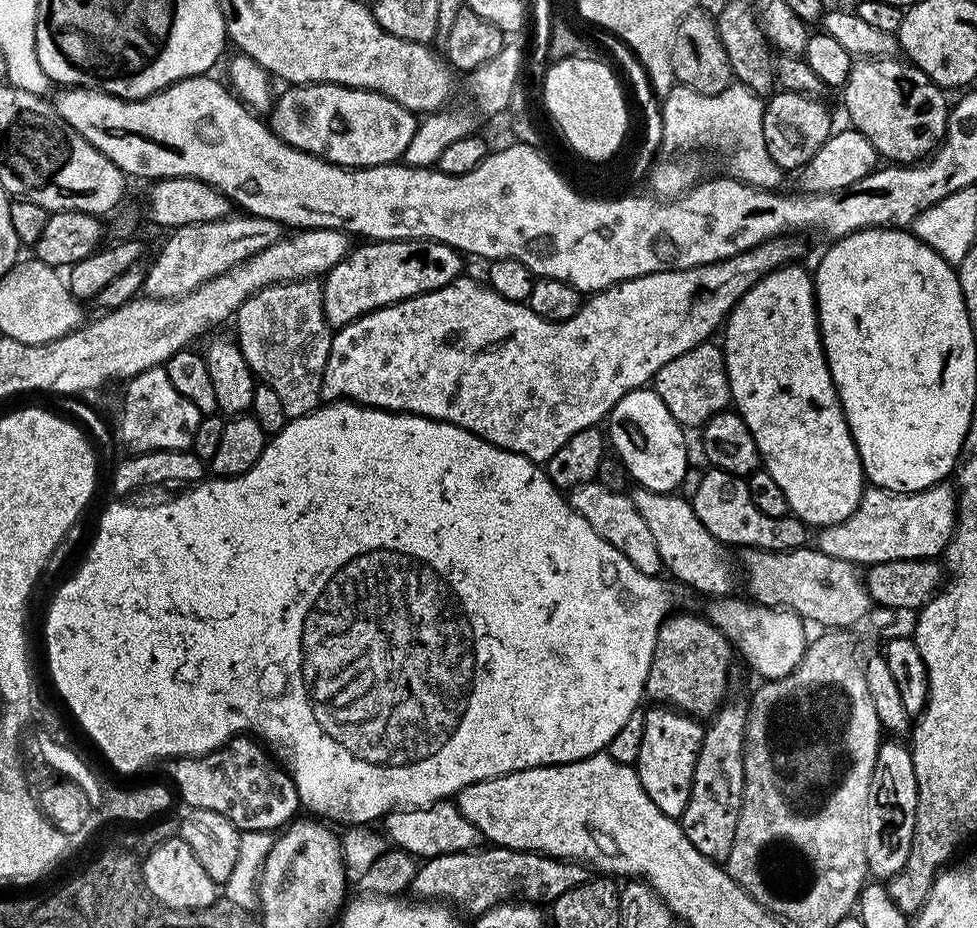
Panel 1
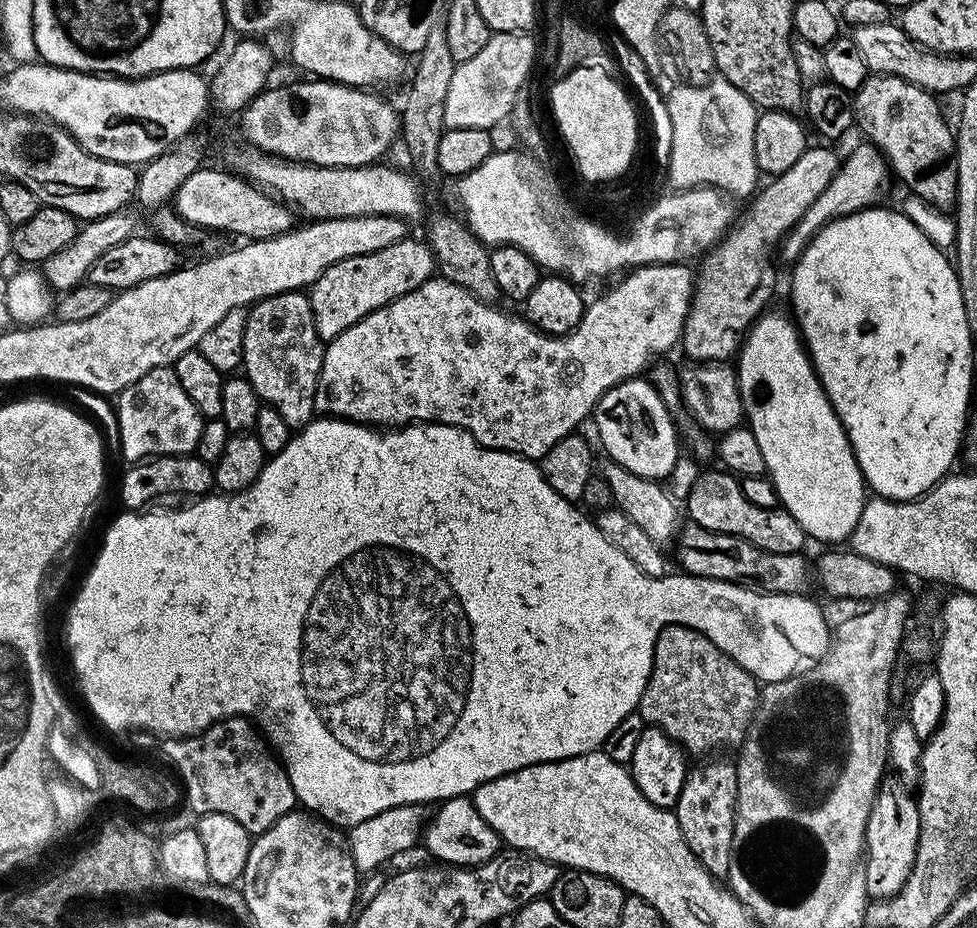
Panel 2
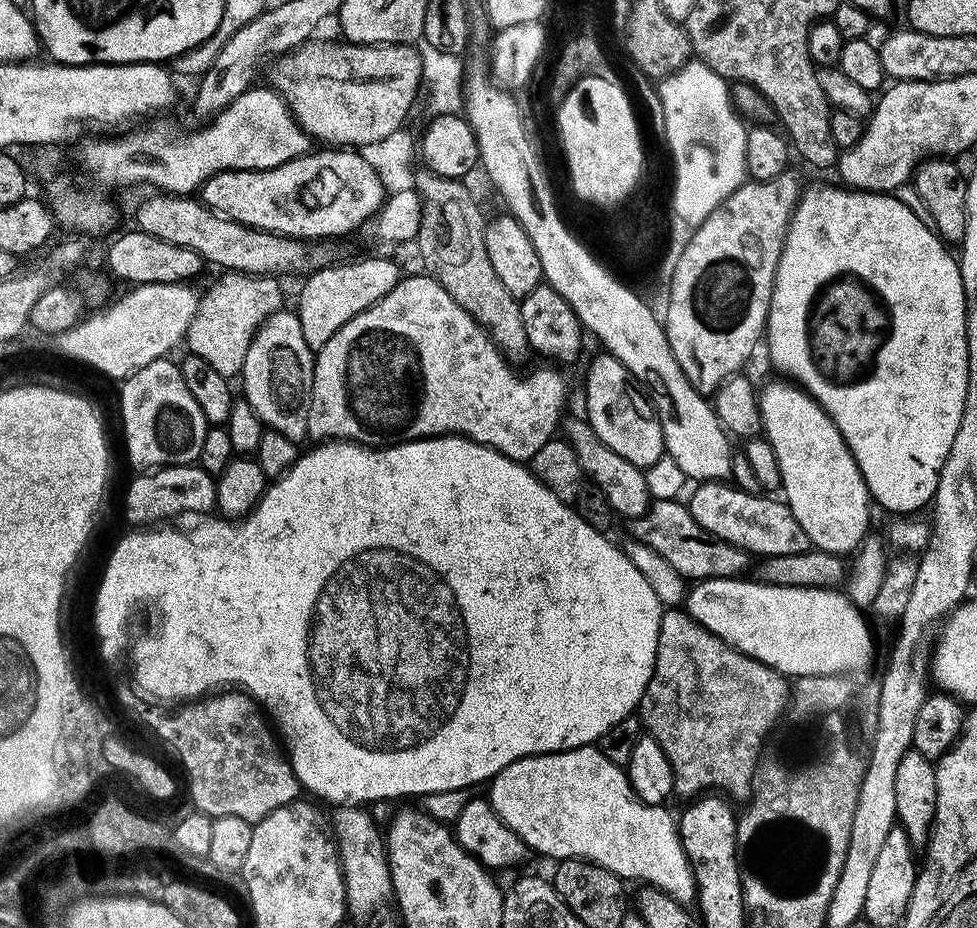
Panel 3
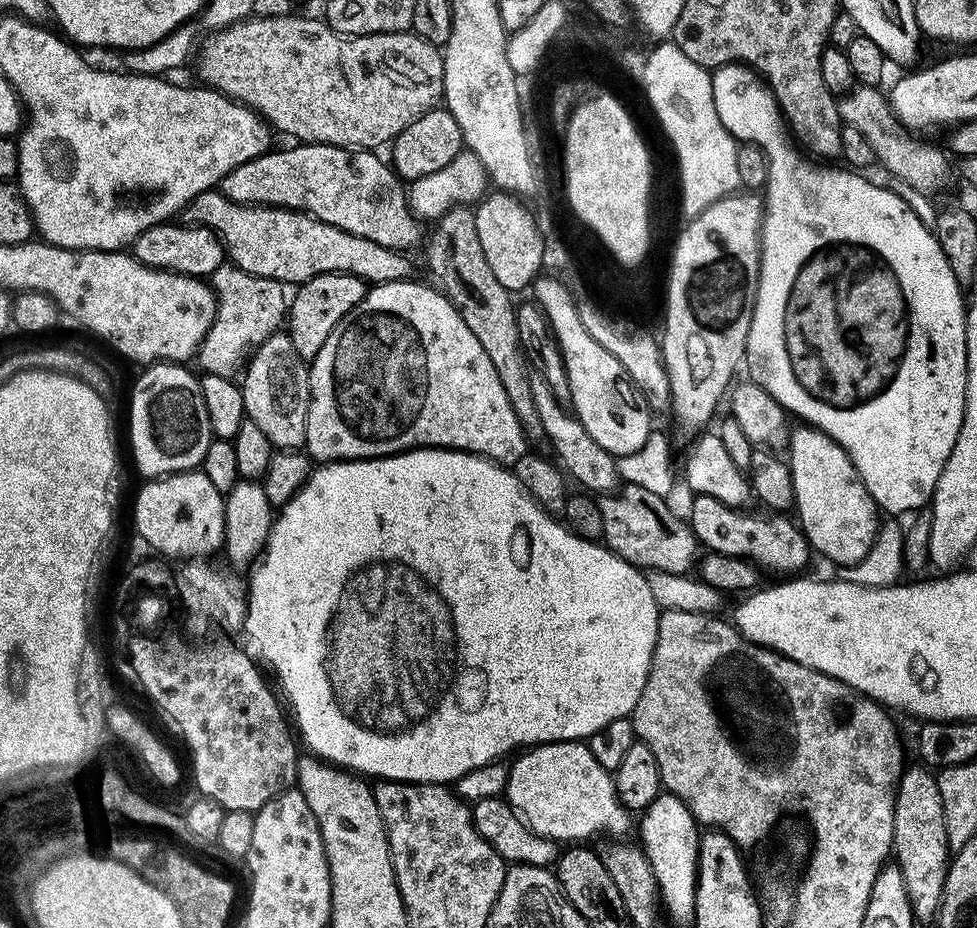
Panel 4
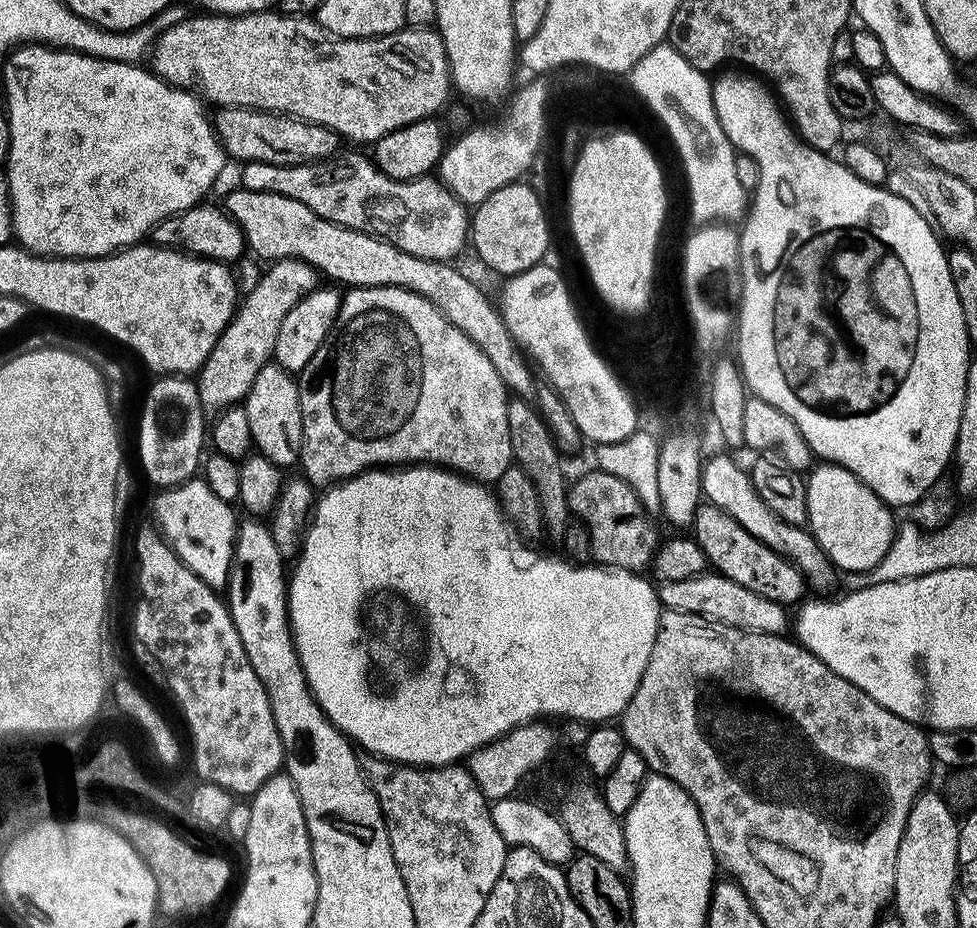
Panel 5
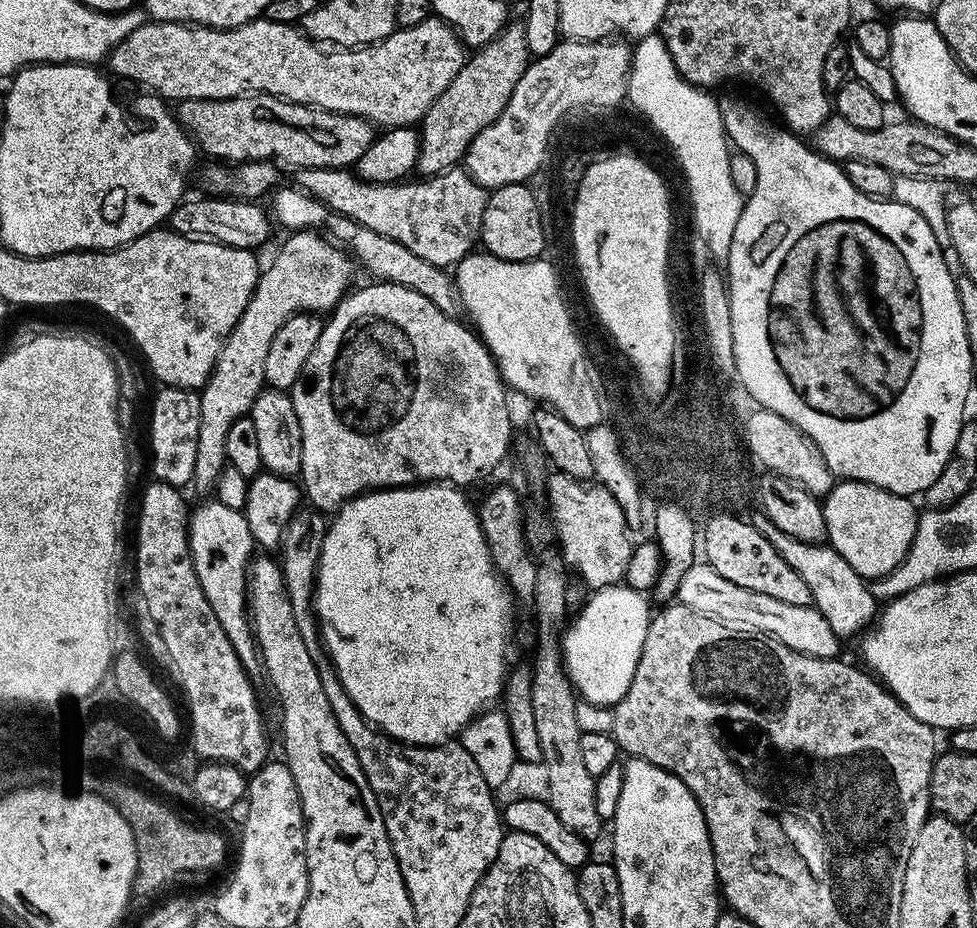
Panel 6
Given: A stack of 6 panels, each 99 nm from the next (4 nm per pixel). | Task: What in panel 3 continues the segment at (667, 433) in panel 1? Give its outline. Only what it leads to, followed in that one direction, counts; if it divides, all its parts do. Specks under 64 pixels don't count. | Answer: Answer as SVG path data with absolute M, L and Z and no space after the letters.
M601 354L589 366L588 377L584 380L584 404L588 407L588 423L592 425L597 438L606 442L606 446L610 446L614 454L622 454L622 458L645 470L665 455L664 435L660 420L656 417L656 409L634 383L620 360Z

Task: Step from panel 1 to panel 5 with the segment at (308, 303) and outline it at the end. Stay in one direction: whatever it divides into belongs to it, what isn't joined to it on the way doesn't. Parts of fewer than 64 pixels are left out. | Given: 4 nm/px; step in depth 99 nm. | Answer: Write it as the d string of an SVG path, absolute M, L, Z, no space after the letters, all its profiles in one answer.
M269 362L262 366L262 370L258 370L258 378L254 378L254 386L250 386L242 407L250 422L255 451L270 458L270 462L274 462L281 470L287 470L291 464L299 465L302 450L302 406L297 377L287 372L281 364Z

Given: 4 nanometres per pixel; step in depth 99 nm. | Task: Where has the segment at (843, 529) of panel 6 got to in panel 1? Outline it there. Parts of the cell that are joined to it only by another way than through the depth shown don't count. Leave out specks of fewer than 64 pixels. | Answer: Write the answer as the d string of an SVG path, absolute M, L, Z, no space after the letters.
M795 263L774 270L742 294L722 325L722 347L732 391L731 403L746 426L750 426L750 434L754 434L763 471L778 482L791 515L819 530L834 526L854 514L866 487L866 477L828 369L824 343L820 341L814 276L809 269L807 272L800 267L804 266Z

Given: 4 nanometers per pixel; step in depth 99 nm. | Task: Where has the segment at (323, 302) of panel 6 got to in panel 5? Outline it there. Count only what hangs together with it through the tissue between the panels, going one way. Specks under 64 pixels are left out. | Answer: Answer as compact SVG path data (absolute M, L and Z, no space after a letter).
M277 260L263 269L260 280L247 291L245 300L243 297L235 316L226 330L222 330L214 350L210 350L206 362L195 377L198 398L205 413L219 414L225 408L244 401L250 386L254 386L254 378L258 378L258 370L262 370L262 366L273 359L274 341L278 338L282 318L294 310L303 296L313 292L321 280L321 273L301 260Z

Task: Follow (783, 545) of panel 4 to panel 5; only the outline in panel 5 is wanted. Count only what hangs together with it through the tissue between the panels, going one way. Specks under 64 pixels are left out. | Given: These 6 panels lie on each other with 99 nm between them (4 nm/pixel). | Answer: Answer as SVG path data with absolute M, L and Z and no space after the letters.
M701 506L696 510L695 528L696 543L702 546L709 565L719 575L730 578L730 582L738 582L738 586L746 586L746 590L754 590L754 594L762 594L762 598L770 598L770 602L796 606L805 599L806 581L795 565L770 550L770 546L758 542L758 538L738 526L730 514L720 508Z

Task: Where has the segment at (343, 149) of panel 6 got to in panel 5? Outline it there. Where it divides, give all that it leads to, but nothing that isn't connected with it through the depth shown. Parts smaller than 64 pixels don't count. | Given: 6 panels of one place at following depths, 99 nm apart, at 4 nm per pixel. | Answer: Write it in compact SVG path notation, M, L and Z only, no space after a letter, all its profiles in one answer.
M221 107L215 113L214 127L225 153L239 162L261 160L271 164L308 164L311 160L326 160L337 155L341 137L326 126L296 120L293 116L279 116L276 112L263 112L257 108Z

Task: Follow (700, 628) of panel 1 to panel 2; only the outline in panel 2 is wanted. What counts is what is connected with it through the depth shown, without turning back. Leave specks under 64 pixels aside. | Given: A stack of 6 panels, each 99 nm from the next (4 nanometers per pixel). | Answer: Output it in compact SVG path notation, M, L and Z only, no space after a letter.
M667 624L656 639L652 673L638 713L645 725L661 728L689 757L704 758L719 753L719 748L739 749L756 715L761 691L756 677L718 650L703 632L685 624Z

